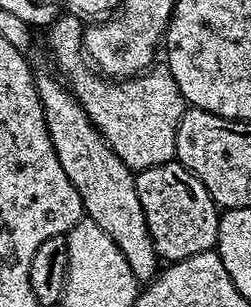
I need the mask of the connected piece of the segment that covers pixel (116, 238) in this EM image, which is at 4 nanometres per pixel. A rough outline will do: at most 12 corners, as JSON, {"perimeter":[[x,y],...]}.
{"perimeter":[[50,67],[45,126],[86,219],[135,279],[161,271],[136,173]]}

